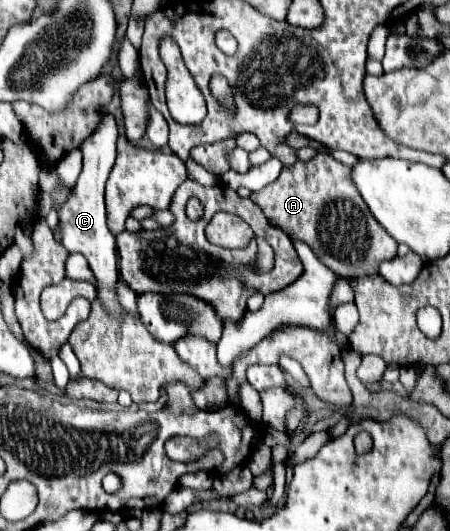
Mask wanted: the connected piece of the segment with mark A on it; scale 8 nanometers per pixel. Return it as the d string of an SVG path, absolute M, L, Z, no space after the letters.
M317 153L311 161L303 163L297 161L293 167L283 167L279 179L273 185L263 187L261 191L252 192L249 199L261 207L265 217L279 225L285 233L289 233L293 239L307 243L317 257L323 257L321 263L331 267L341 277L365 277L365 275L377 275L379 265L383 261L397 257L397 243L393 237L389 237L379 223L375 223L369 207L361 199L359 191L353 183L349 183L351 167L335 161L327 153Z

